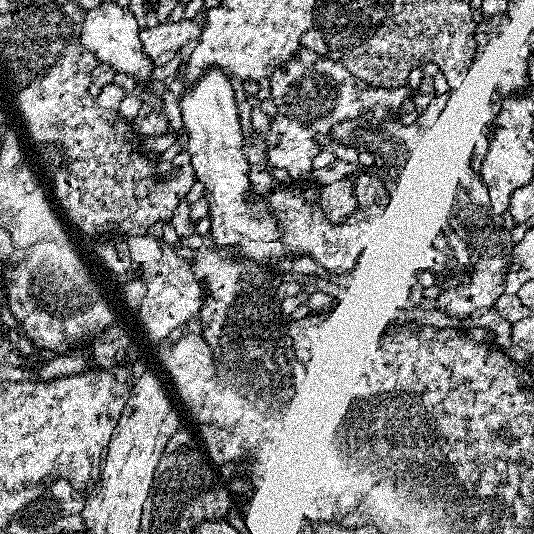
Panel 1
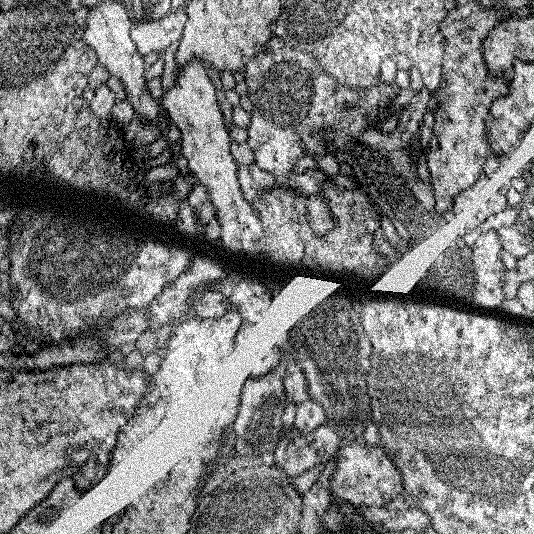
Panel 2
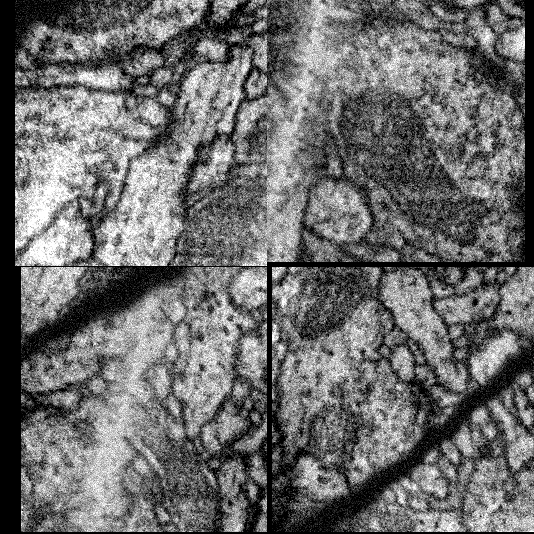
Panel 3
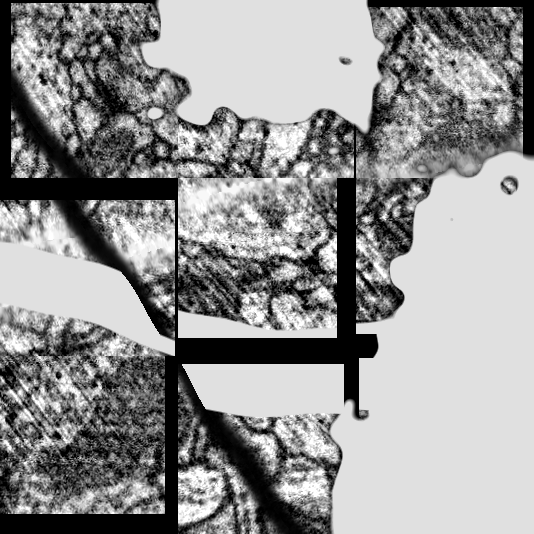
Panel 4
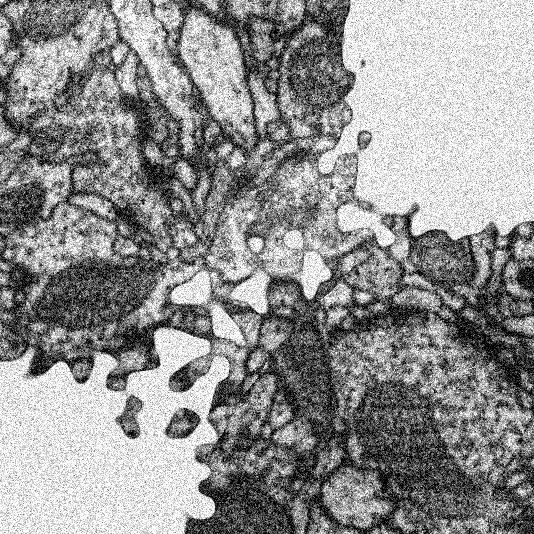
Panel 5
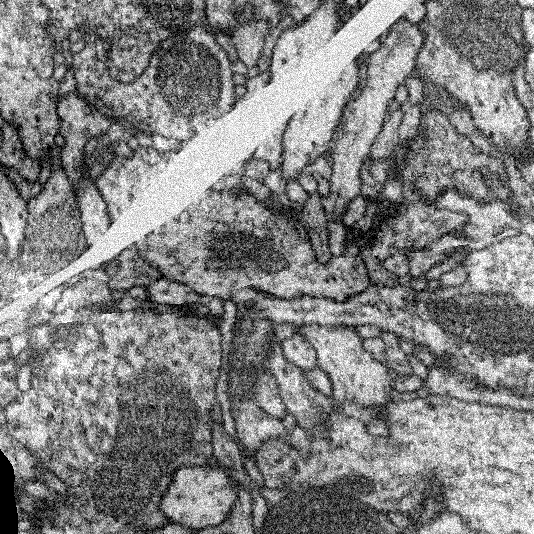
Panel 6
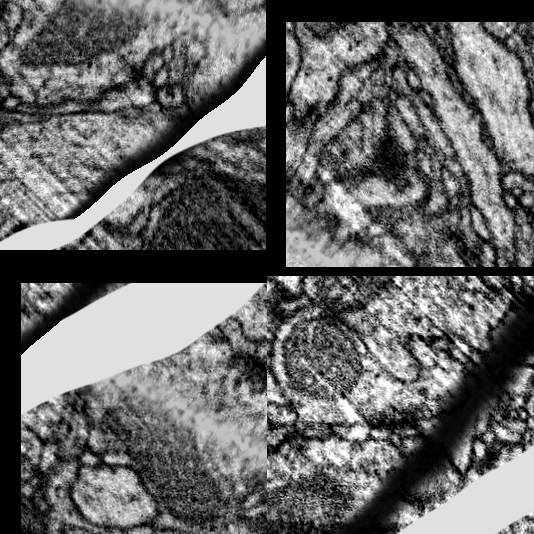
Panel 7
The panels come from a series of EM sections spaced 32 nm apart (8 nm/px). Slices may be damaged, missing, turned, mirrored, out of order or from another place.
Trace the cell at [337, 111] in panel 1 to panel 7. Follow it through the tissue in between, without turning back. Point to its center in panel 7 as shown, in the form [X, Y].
[327, 376]

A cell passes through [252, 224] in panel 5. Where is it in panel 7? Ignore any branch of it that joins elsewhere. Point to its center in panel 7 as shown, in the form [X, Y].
[320, 501]

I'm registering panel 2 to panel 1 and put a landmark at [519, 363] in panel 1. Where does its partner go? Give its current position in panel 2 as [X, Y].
[533, 337]

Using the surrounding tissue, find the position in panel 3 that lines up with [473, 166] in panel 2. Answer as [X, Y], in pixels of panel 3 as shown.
[218, 394]

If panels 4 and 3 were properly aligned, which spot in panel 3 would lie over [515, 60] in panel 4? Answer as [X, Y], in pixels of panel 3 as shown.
[277, 343]

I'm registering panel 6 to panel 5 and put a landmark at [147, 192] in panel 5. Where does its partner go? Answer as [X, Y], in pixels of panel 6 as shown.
[390, 232]

